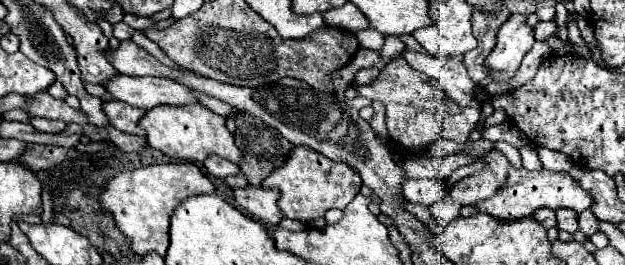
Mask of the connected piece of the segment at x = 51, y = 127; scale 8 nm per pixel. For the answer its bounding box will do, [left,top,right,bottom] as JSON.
[29,117,65,133]

